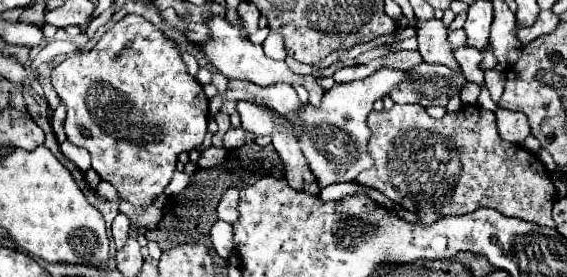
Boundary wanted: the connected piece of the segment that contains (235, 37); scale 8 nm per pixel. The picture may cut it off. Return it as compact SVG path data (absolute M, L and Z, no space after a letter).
M212 17L208 21L208 25L210 25L212 41L202 43L202 49L208 55L208 59L214 65L214 69L218 69L220 73L224 73L228 79L244 79L244 81L250 81L250 83L256 83L256 85L262 85L262 87L270 87L270 85L276 85L276 83L302 85L310 93L310 105L320 105L326 89L322 89L318 85L318 77L312 77L312 75L296 75L296 73L292 73L288 69L288 65L284 61L274 61L274 59L266 57L262 45L250 43L224 17Z

